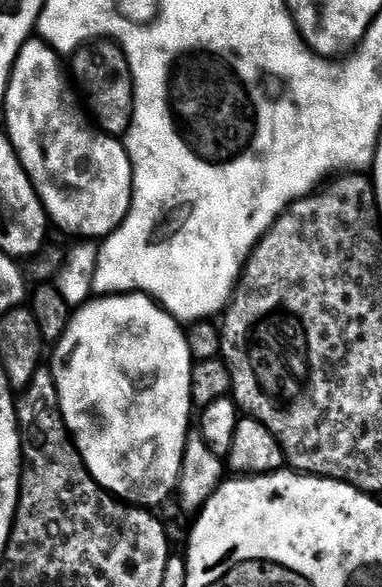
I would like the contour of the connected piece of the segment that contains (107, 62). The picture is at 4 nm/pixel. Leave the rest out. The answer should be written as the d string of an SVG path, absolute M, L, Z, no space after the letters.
M107 38L88 42L74 53L71 68L75 71L74 83L79 83L78 91L83 91L82 99L87 99L86 107L94 123L108 136L126 137L131 129L131 119L135 109L135 84L131 80L131 68L127 65L127 56L118 44Z

